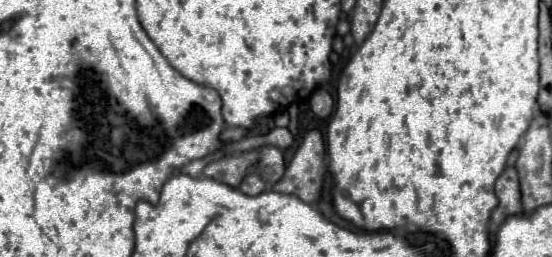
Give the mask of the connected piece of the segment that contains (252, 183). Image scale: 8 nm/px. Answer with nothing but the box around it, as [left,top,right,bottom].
[239,173,265,195]

